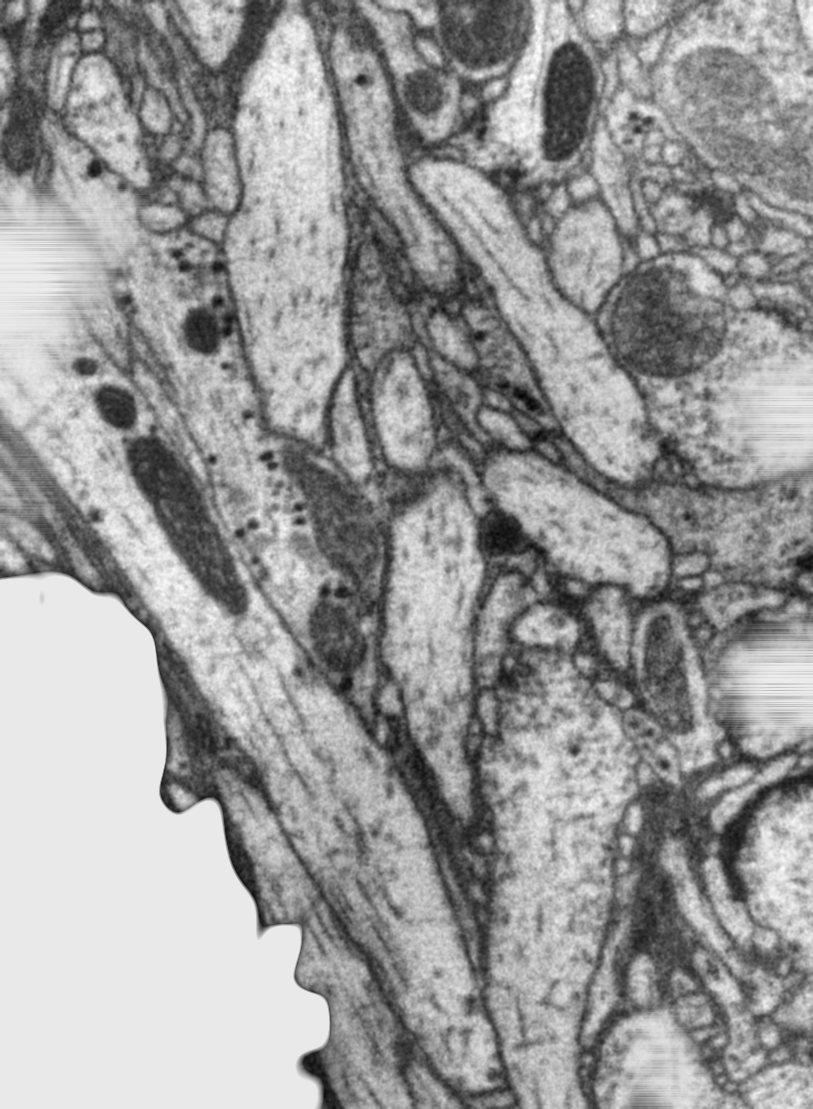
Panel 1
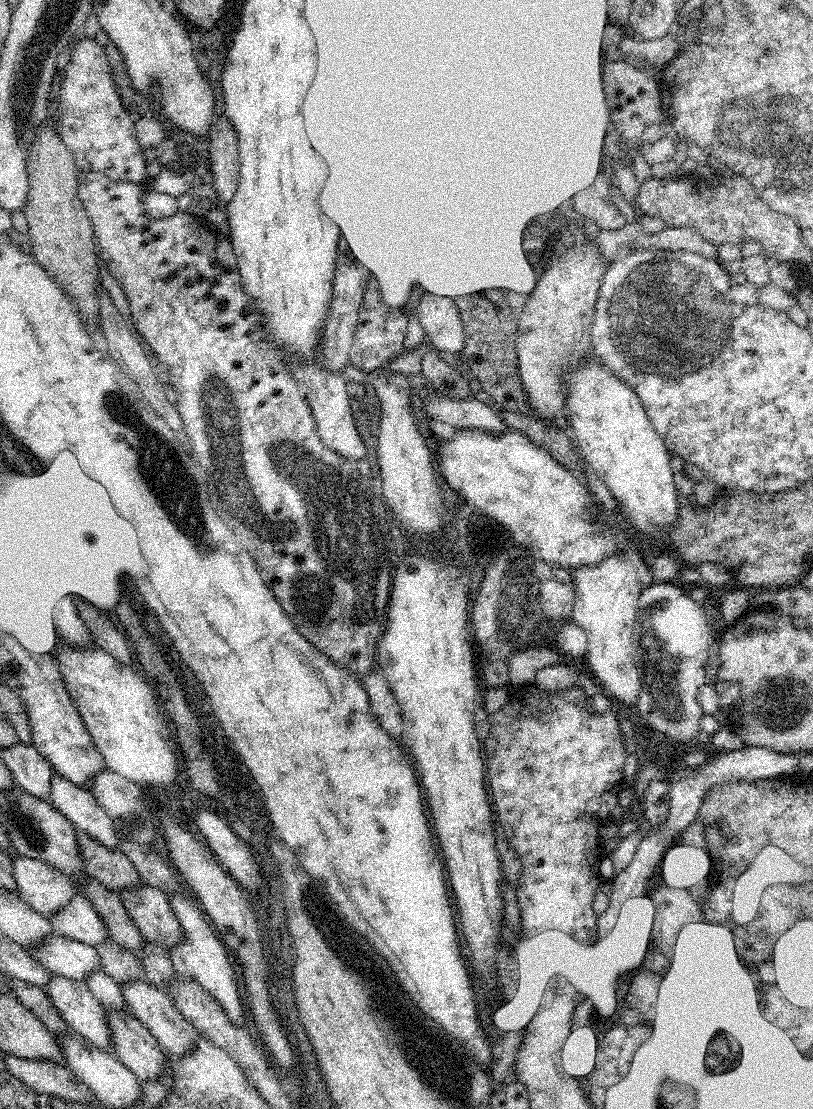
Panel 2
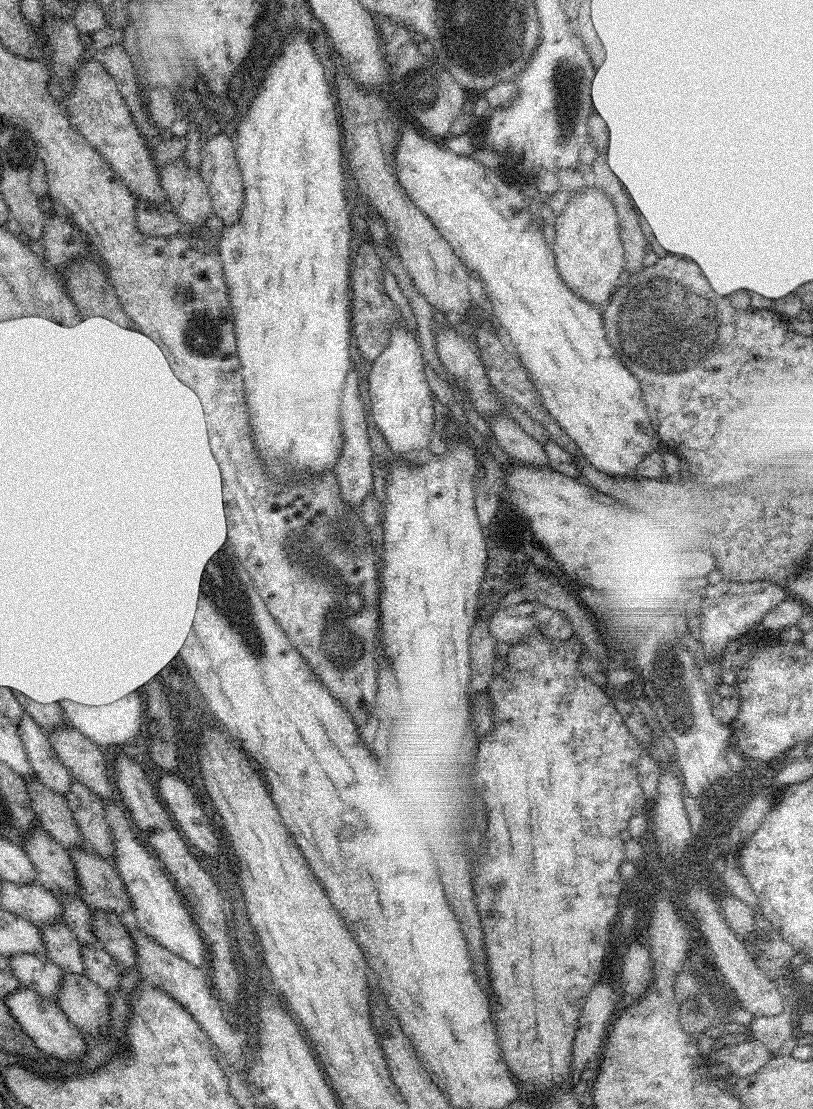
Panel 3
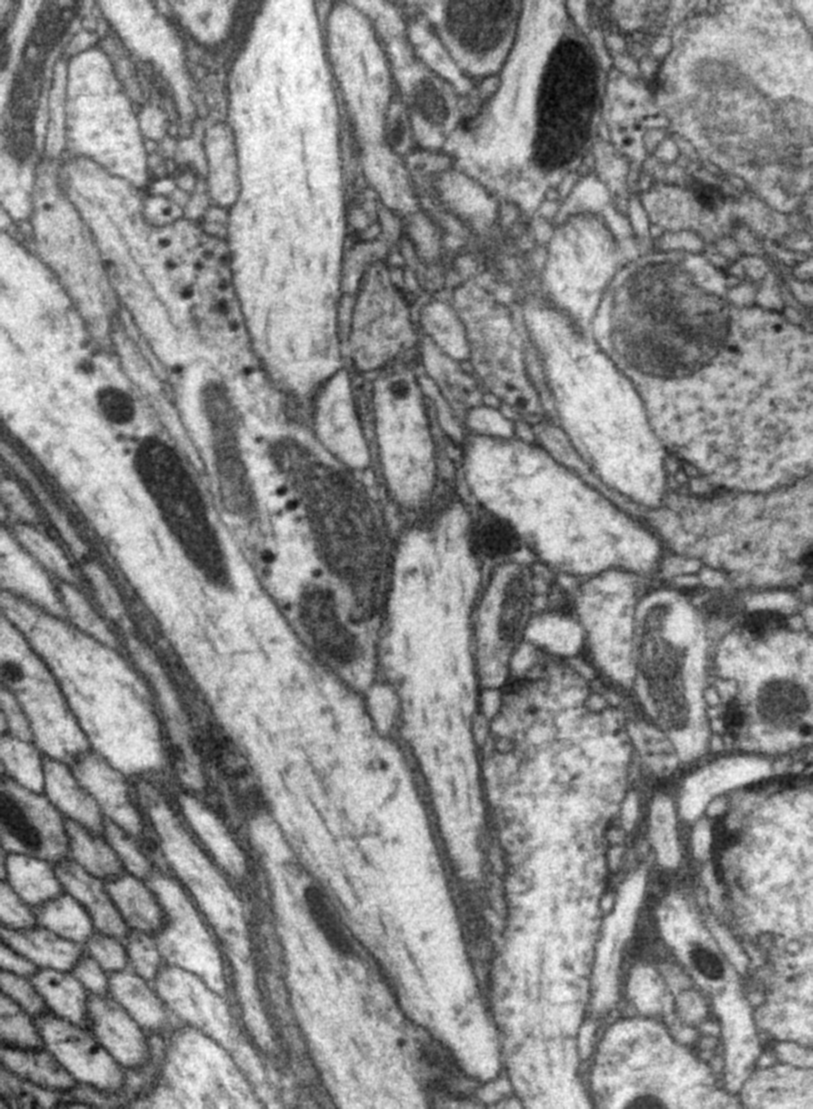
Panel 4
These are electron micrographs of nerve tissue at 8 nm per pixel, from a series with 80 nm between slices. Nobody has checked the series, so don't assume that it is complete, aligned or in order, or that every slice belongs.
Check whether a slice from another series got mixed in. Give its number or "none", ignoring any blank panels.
none

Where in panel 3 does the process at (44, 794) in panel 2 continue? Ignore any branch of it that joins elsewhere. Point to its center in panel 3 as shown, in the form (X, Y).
(0, 735)

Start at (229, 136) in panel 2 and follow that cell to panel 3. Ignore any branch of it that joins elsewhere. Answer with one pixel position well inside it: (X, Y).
(219, 167)

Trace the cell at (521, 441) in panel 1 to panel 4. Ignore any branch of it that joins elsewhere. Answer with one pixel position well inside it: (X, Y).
(487, 421)

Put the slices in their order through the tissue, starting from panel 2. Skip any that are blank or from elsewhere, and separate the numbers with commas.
2, 4, 1, 3

